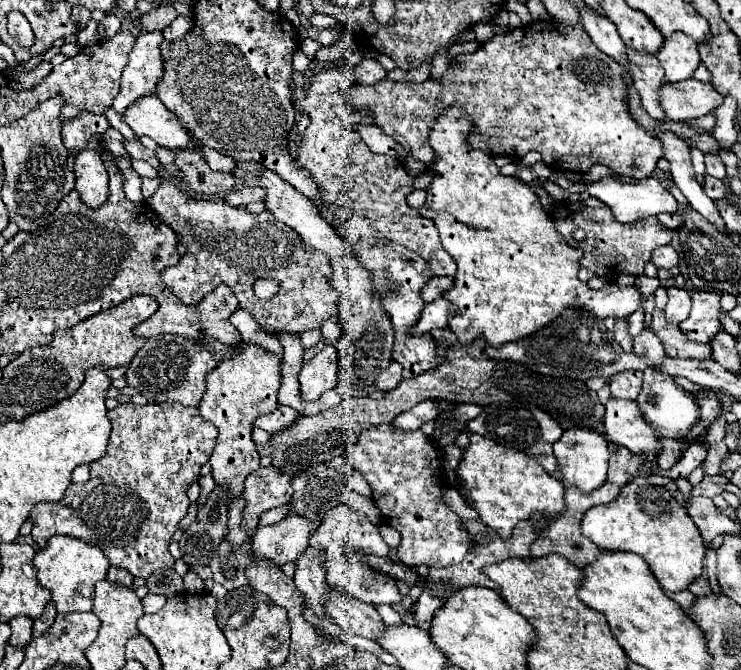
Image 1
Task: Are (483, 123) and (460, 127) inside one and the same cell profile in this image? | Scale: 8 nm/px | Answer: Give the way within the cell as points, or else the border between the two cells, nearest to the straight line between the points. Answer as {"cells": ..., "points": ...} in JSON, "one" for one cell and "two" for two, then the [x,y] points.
{"cells":"two","points":[[457,108],[472,116],[473,127],[467,138],[468,145],[470,146]]}

